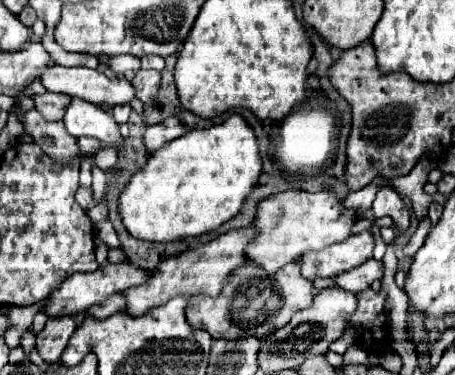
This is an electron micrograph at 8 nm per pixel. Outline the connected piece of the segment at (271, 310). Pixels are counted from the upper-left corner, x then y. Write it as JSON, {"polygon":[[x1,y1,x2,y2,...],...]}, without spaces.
{"polygon":[[293,262,283,270,277,270,273,276,269,276,261,268,247,264,231,272,219,296,215,298,203,294,191,296,185,306,185,318,193,328,209,330,213,338,225,338,225,340,245,338,245,336,265,338,265,334,281,328,295,312,305,310,311,304,313,296,315,296,313,284,311,280,301,276,299,262]]}

